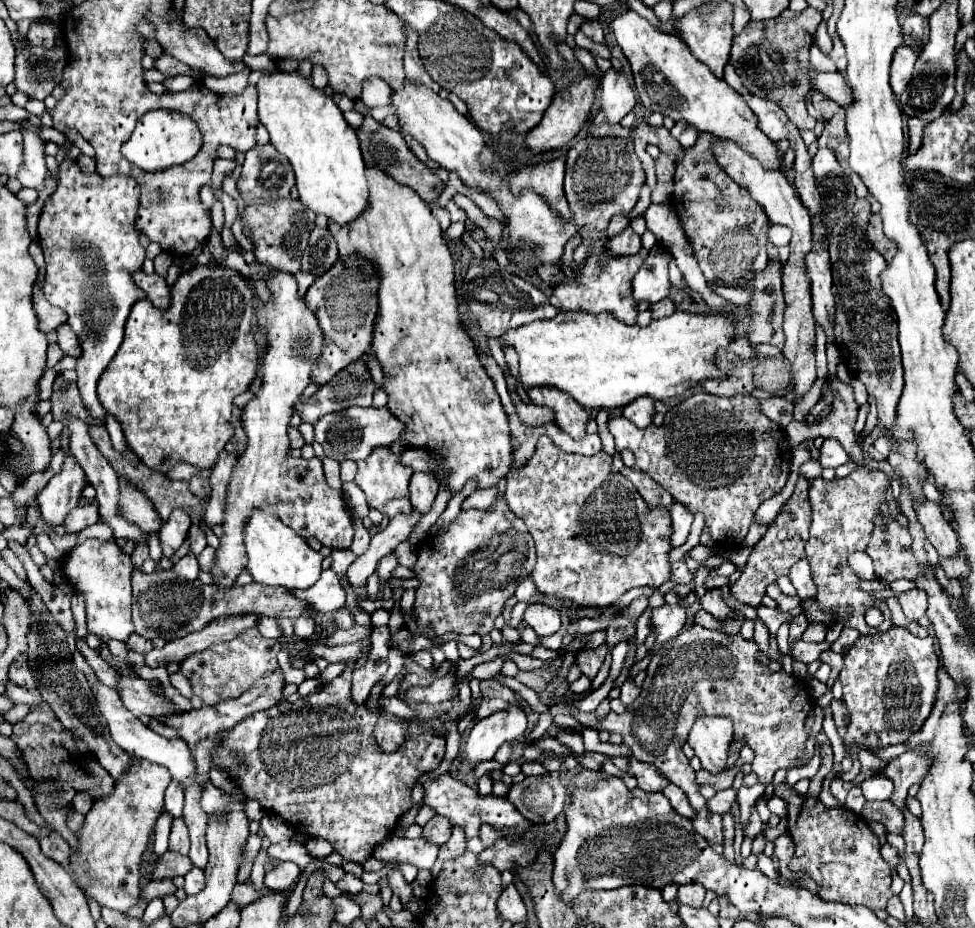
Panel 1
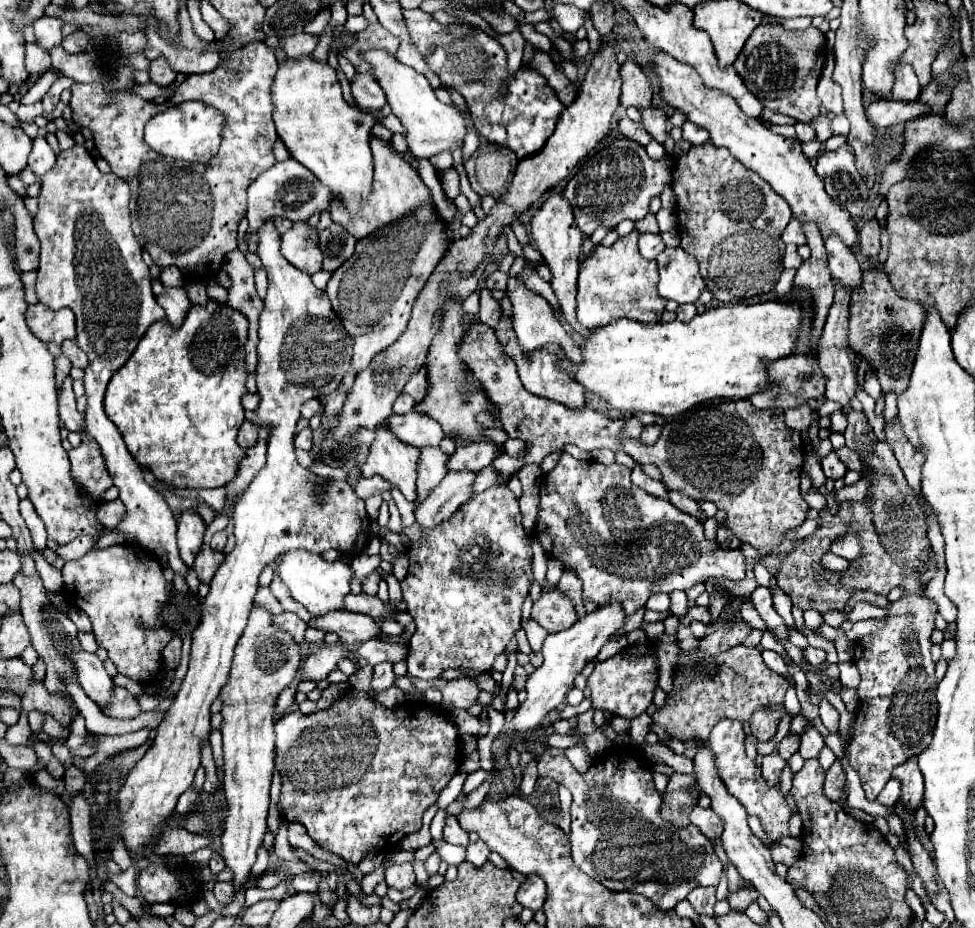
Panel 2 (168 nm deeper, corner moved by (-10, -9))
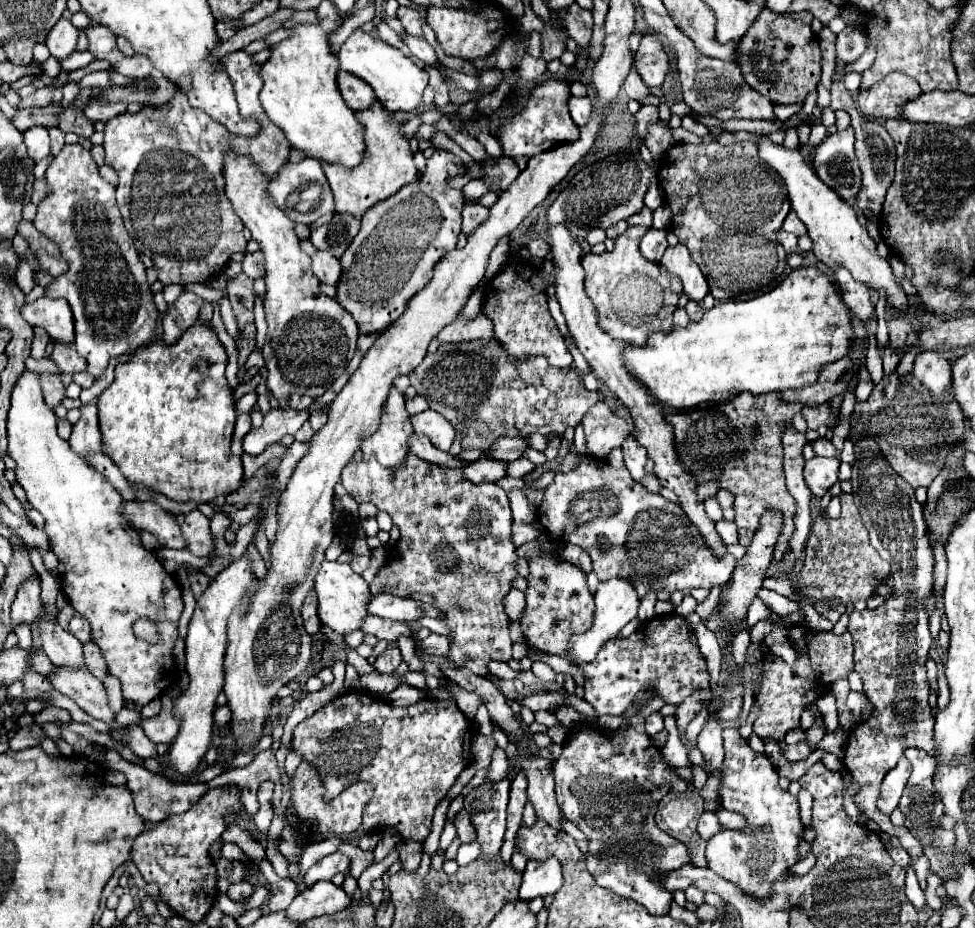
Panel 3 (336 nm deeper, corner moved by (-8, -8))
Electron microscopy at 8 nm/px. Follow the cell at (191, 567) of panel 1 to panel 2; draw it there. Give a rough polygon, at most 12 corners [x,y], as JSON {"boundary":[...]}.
{"boundary":[[203,544],[195,560],[199,580],[209,584],[219,564],[223,552],[215,552]]}

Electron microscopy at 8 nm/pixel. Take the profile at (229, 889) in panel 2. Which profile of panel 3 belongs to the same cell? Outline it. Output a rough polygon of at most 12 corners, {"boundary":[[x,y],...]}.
{"boundary":[[247,881],[231,883],[227,897],[233,901],[247,899],[253,893]]}

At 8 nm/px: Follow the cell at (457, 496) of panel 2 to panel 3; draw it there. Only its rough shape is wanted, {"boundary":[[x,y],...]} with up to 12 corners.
{"boundary":[[477,459],[461,467],[467,481],[499,481],[505,463]]}

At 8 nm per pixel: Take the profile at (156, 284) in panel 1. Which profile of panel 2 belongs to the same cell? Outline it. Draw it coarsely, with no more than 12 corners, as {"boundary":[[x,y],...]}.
{"boundary":[[165,288],[157,304],[179,328],[191,308],[185,288]]}

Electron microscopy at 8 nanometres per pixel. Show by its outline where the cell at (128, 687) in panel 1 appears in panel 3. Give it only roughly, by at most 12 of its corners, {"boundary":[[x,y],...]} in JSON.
{"boundary":[[57,667],[49,681],[89,717],[113,727],[105,687],[89,671]]}

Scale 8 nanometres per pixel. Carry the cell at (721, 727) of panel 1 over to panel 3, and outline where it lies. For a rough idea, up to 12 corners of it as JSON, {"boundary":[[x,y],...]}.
{"boundary":[[723,729],[721,805],[745,831],[709,867],[751,895],[797,863],[797,797],[739,729]]}

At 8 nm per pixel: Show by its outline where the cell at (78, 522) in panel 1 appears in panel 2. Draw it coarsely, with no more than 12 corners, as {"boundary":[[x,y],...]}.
{"boundary":[[103,502],[97,508],[99,522],[107,530],[123,520],[123,502]]}

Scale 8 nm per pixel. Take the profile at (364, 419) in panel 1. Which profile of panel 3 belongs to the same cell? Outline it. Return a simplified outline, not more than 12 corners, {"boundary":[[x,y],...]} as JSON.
{"boundary":[[435,411],[411,415],[413,429],[451,449],[455,429]]}

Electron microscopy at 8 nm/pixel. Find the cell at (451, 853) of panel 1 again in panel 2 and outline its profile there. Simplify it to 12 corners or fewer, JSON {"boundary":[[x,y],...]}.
{"boundary":[[471,836],[467,860],[483,866],[491,854],[481,838]]}

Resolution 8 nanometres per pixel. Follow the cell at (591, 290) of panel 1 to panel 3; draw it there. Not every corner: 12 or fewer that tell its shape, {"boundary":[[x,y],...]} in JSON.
{"boundary":[[647,227],[587,253],[599,327],[645,343],[673,327],[681,283],[639,253]]}

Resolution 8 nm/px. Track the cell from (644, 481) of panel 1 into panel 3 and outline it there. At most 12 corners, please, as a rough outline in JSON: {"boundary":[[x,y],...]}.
{"boundary":[[633,437],[625,441],[625,467],[633,481],[645,477],[645,447]]}

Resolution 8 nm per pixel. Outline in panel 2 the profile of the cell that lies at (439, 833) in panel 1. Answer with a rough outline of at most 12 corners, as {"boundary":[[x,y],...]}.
{"boundary":[[447,816],[443,836],[449,844],[467,846],[469,834],[455,816]]}

